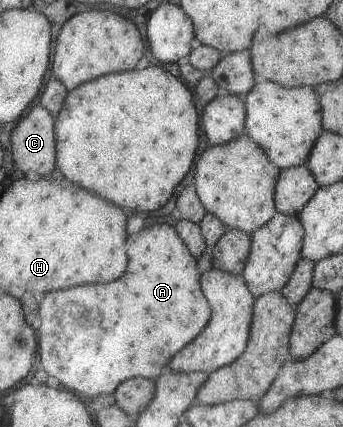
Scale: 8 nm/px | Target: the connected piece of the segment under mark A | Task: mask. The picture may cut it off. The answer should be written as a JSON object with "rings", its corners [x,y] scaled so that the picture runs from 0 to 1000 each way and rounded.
{"rings":[[[484,522],[423,532],[373,555],[370,581],[379,625],[344,658],[163,679],[117,700],[125,759],[111,792],[125,862],[172,888],[175,904],[271,937],[289,925],[332,923],[379,885],[461,890],[507,834],[595,775],[621,740],[621,719],[586,665],[574,602],[513,532]]]}

